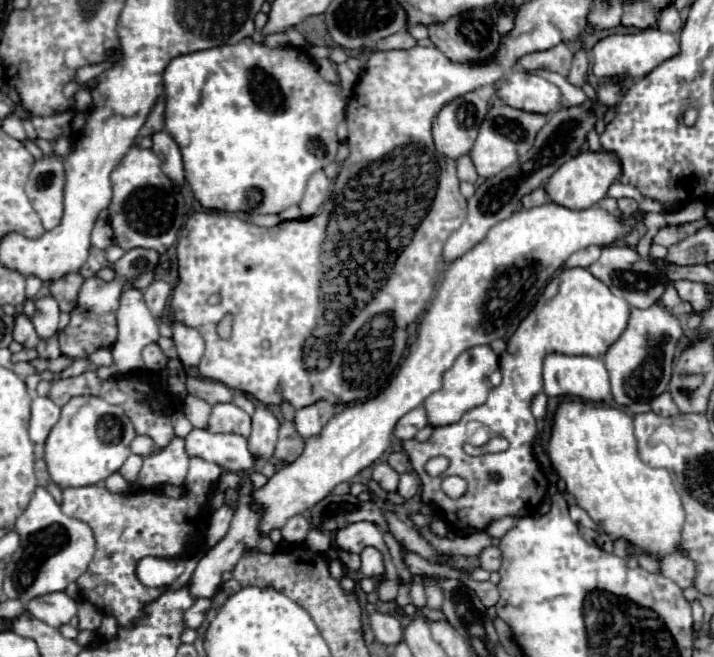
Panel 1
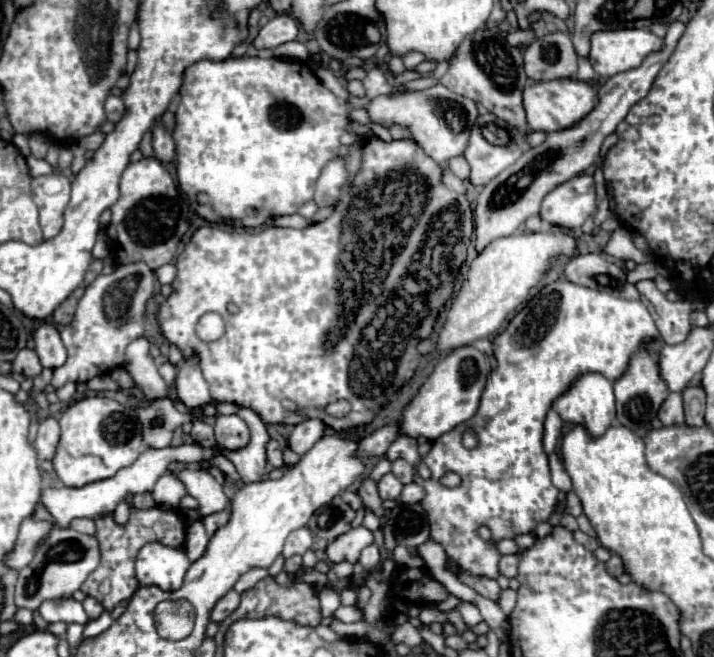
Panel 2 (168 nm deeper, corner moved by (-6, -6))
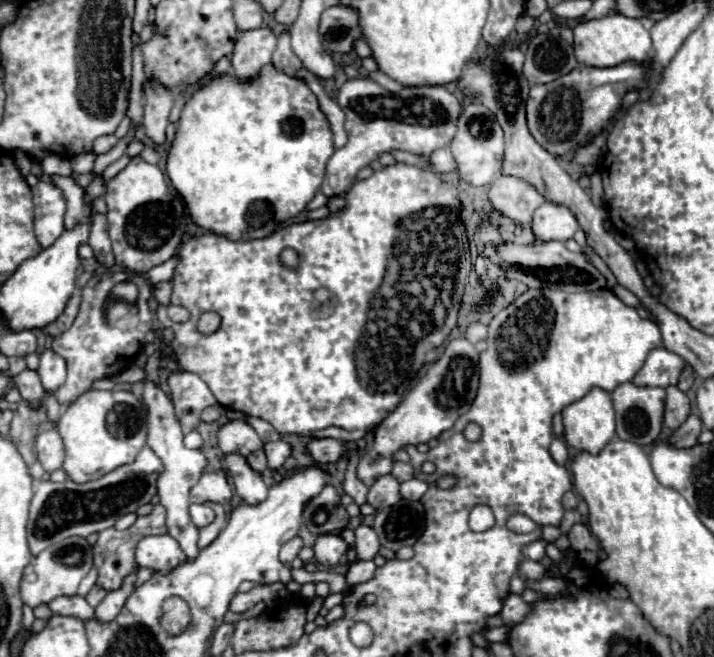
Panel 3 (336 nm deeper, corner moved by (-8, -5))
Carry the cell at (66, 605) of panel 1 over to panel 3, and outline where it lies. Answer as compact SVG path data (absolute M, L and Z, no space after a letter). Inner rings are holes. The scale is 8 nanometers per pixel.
M56 597L48 603L52 615L64 615L64 617L78 617L82 621L88 621L94 617L94 609L86 603L84 597Z

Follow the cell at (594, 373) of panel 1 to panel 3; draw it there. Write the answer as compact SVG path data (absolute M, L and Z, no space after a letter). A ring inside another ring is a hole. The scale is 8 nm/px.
M594 387L580 401L562 411L564 437L578 449L598 453L614 437L614 407L610 393Z

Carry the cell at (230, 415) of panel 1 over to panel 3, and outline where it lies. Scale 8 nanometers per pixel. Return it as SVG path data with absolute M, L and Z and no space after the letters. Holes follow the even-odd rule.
M228 421L218 431L218 445L224 453L250 455L262 447L262 439L248 421Z

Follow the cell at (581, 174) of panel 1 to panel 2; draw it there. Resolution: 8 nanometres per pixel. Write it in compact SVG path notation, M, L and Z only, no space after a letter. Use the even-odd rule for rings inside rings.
M580 174L558 188L554 188L542 200L540 218L552 226L566 226L566 230L580 230L586 218L596 208L594 180L588 174Z

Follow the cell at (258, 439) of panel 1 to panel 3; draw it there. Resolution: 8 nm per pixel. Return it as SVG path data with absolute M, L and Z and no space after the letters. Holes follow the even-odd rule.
M232 453L232 455L226 455L226 463L228 463L230 475L234 479L236 493L250 505L264 501L264 497L268 495L268 487L262 481L260 473L250 467L248 459L244 455Z

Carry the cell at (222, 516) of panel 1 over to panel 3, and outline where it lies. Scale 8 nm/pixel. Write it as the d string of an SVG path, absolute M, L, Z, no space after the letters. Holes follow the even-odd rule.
M192 503L192 505L190 505L190 517L192 517L194 525L196 525L198 529L202 529L202 527L210 525L210 523L216 519L216 513L214 513L210 507L204 507L204 505L196 505L196 503Z

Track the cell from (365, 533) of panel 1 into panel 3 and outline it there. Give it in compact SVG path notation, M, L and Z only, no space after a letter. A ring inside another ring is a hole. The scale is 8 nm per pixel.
M328 533L324 537L318 537L314 545L314 557L318 563L334 567L340 563L340 557L346 555L350 545L338 535L338 533Z

